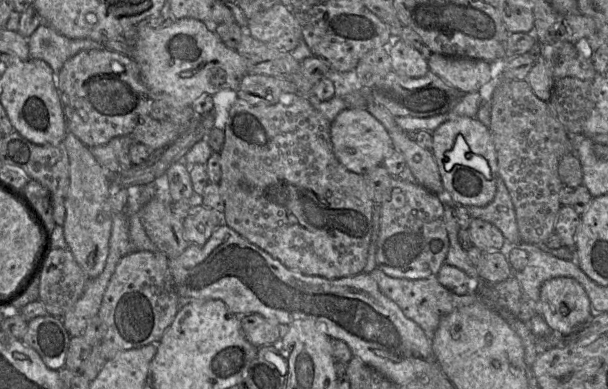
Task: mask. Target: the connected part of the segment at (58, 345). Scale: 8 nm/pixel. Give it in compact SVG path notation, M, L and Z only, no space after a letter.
M45 315L28 322L21 340L41 356L48 368L59 370L65 366L70 338L61 317Z

